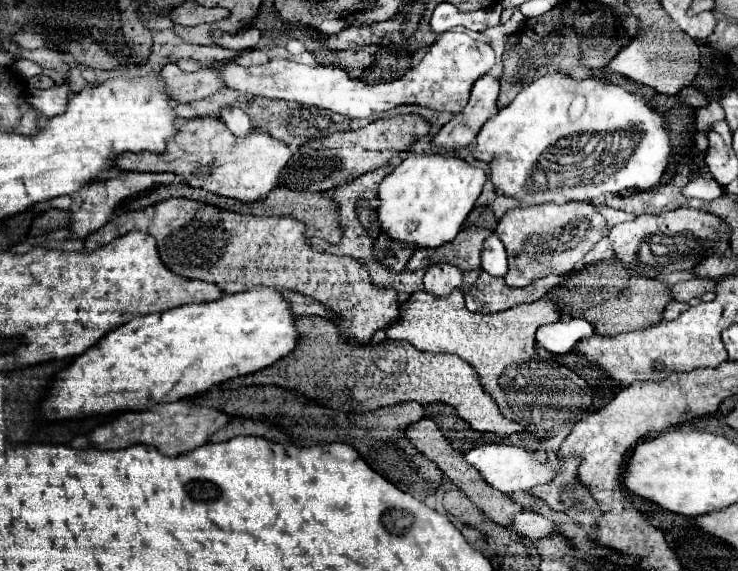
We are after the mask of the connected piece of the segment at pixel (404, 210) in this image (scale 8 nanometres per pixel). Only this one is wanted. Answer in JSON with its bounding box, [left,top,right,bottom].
[376,153,486,249]

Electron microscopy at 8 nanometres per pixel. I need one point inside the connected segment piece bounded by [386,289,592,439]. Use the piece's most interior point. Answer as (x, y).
(545, 396)

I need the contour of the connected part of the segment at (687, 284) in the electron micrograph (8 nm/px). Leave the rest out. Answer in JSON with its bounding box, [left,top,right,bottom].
[670,279,716,301]

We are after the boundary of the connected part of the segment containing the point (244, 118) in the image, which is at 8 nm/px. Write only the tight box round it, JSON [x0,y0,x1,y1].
[220,107,254,137]

